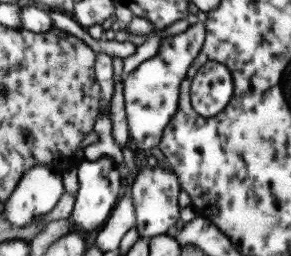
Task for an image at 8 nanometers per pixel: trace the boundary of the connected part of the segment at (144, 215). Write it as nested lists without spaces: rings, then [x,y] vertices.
[[[158,163],[157,167],[146,166],[136,174],[131,191],[134,211],[136,212],[135,229],[144,239],[163,235],[179,221],[180,206],[178,195],[182,192],[177,174],[167,164]]]

